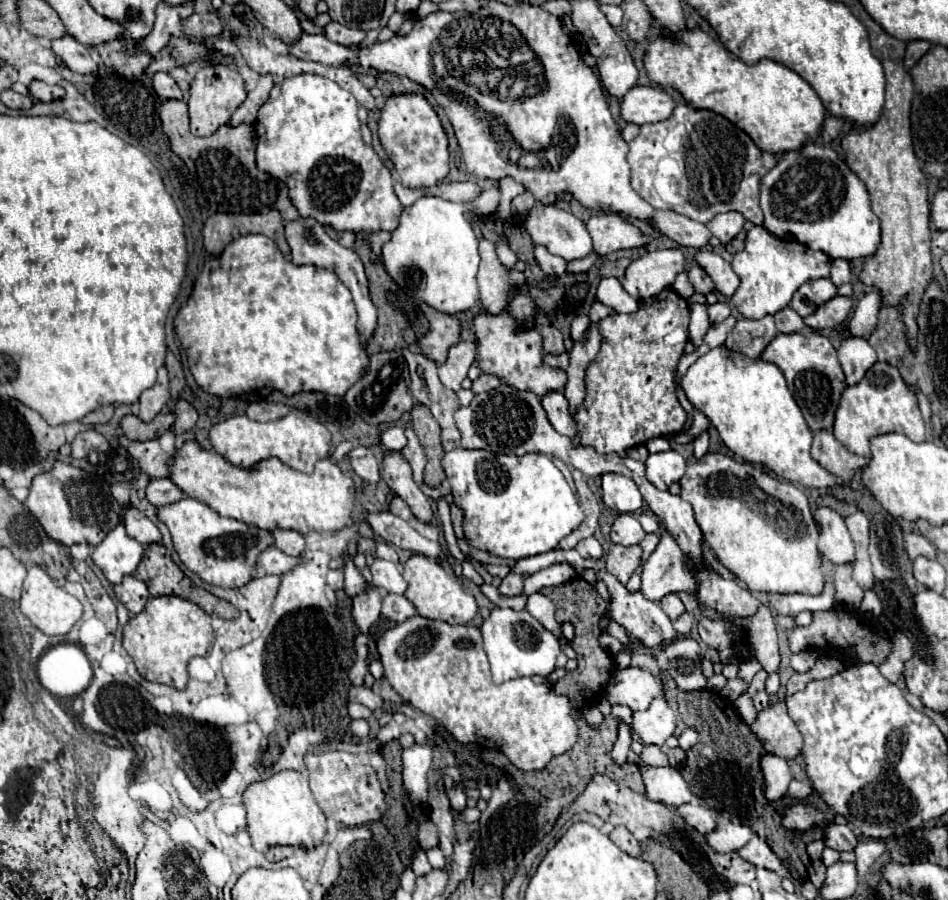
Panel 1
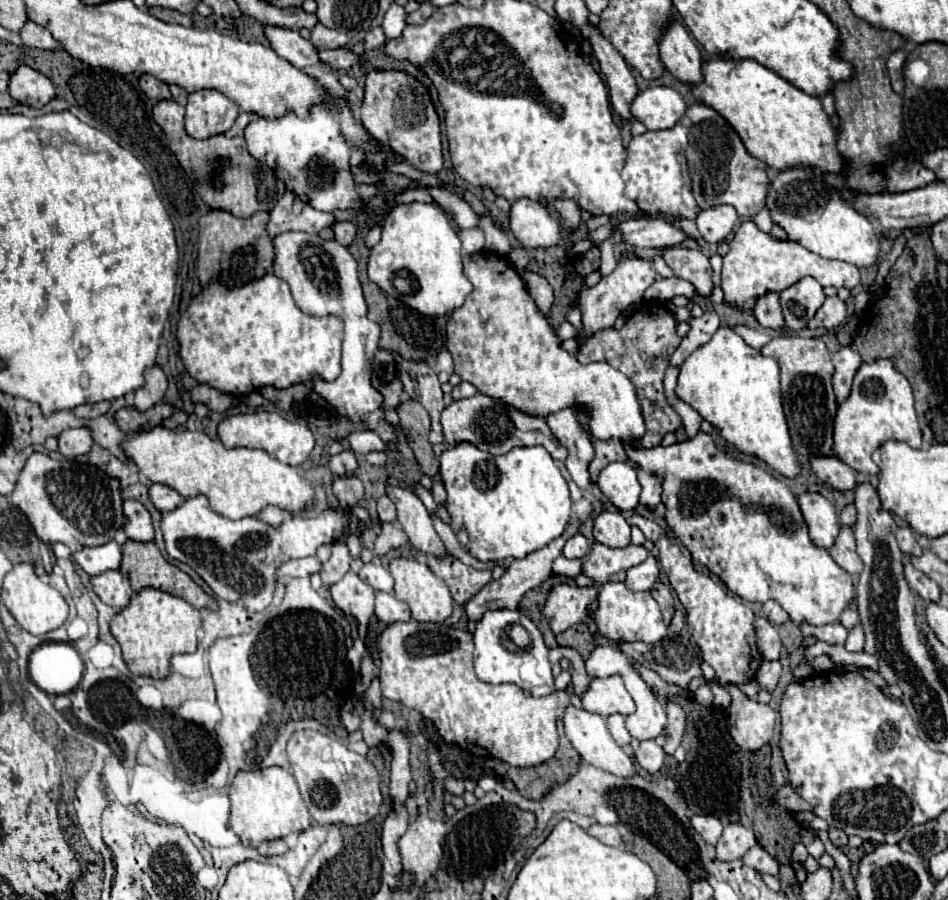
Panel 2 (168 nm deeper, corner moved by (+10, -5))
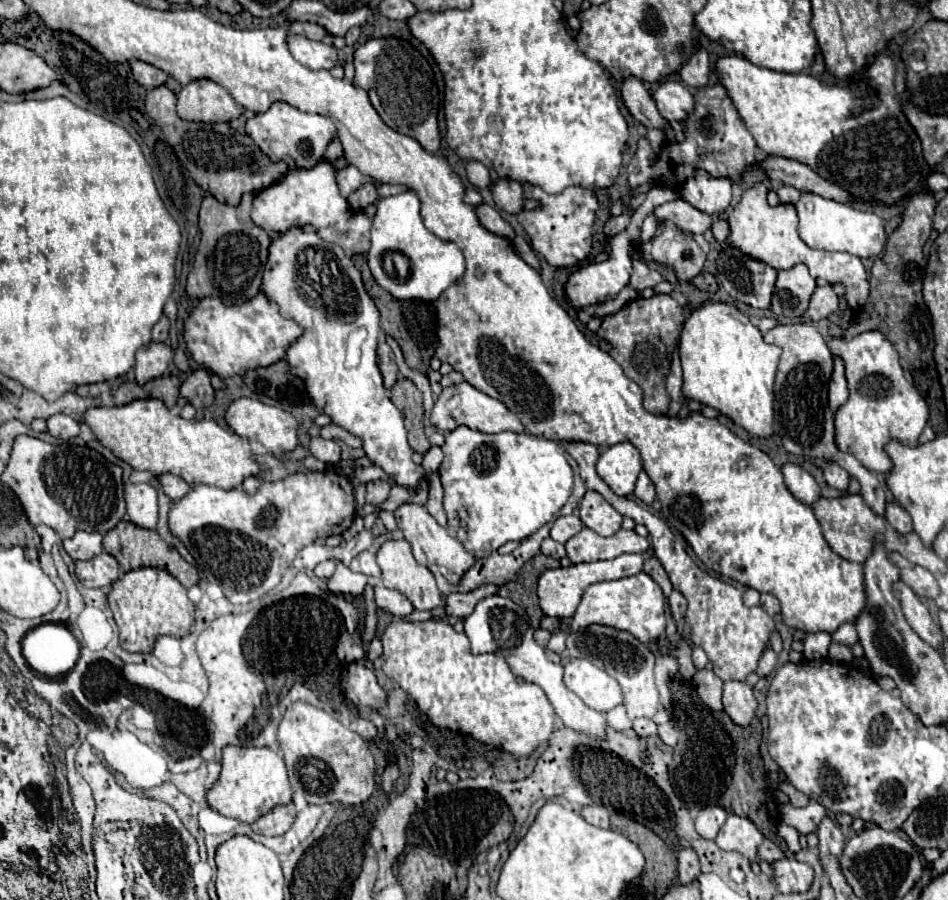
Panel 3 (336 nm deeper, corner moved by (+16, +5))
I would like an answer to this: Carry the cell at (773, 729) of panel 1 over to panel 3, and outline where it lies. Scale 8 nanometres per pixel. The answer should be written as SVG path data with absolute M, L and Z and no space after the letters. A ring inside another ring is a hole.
M734 680L724 682L722 702L724 702L724 712L738 726L748 726L756 714L756 708L758 708L752 688L746 682L734 682Z

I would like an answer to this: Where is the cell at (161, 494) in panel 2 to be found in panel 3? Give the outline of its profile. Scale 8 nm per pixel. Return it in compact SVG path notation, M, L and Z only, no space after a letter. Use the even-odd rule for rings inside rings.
M162 474L162 476L158 476L158 480L160 480L164 492L166 492L172 500L182 498L182 496L190 490L190 484L188 484L184 478L174 476L174 474Z

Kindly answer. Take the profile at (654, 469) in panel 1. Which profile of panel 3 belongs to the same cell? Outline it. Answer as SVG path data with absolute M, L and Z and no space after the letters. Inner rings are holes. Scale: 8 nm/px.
M642 472L640 474L640 478L638 478L638 482L636 482L636 490L634 490L634 496L636 498L640 498L642 502L646 502L646 504L652 504L652 500L654 500L654 484L652 484L652 480L648 478L648 474L646 472Z

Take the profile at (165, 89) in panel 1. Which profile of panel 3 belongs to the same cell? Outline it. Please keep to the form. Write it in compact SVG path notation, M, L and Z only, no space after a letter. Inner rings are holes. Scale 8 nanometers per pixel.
M132 60L130 66L132 66L132 76L134 76L134 80L136 80L140 86L148 88L148 90L152 90L152 88L156 88L156 86L162 86L162 84L166 82L166 78L168 78L166 72L162 72L160 68L156 68L156 66L148 64L148 62L142 62L142 60Z

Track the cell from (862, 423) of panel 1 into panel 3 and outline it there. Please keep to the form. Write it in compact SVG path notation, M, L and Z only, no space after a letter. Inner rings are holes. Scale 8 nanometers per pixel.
M862 332L852 340L830 338L828 348L834 356L844 360L846 380L850 398L836 412L836 442L840 450L856 456L856 460L870 472L888 474L892 470L892 460L886 454L886 444L898 440L904 446L916 446L928 422L928 404L920 392L904 378L898 352L890 340L878 332Z

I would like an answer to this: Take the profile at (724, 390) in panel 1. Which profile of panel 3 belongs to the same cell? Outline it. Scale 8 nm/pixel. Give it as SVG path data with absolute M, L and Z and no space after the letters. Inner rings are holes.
M708 298L700 306L694 306L692 314L684 320L678 348L684 370L684 396L718 408L752 436L772 434L772 388L780 348L764 342L758 326L750 322L748 314L744 314L736 304Z

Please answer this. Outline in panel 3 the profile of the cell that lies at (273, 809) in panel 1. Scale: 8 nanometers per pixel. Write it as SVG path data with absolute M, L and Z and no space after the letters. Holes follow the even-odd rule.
M226 746L222 750L222 772L214 786L208 790L206 800L212 810L246 824L252 824L276 804L288 804L288 800L292 800L292 788L282 756L266 746Z

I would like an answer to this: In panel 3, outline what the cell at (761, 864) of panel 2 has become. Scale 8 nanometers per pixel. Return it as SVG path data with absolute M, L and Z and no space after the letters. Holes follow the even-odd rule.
M764 840L764 844L758 850L758 858L762 858L762 860L766 860L766 862L772 864L776 860L782 860L784 858L784 852L772 840Z

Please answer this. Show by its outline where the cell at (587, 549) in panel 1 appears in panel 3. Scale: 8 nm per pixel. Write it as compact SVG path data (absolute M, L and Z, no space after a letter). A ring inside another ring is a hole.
M570 514L570 516L560 516L560 518L554 520L554 524L552 524L552 528L550 528L550 536L552 536L556 542L564 544L566 540L570 540L570 538L572 538L576 532L580 532L580 530L582 530L580 518L578 518L576 514Z

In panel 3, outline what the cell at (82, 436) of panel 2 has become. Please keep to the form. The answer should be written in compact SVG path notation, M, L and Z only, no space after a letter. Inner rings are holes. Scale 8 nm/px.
M64 414L50 416L46 422L48 422L48 432L56 440L68 440L72 436L78 436L78 432L80 432L80 422L72 420L70 416L64 416Z

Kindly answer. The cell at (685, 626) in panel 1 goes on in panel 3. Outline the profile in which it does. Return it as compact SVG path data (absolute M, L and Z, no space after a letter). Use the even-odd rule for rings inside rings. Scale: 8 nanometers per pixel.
M674 590L672 594L670 594L670 598L668 598L668 602L670 602L670 610L672 610L672 616L674 616L674 620L676 622L680 622L682 618L684 618L684 612L686 612L686 598L678 592L678 590Z

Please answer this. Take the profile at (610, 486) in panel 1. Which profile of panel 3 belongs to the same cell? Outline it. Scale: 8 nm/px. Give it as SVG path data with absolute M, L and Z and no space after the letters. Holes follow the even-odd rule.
M630 442L614 444L600 454L596 470L618 496L630 496L642 470L640 452Z

